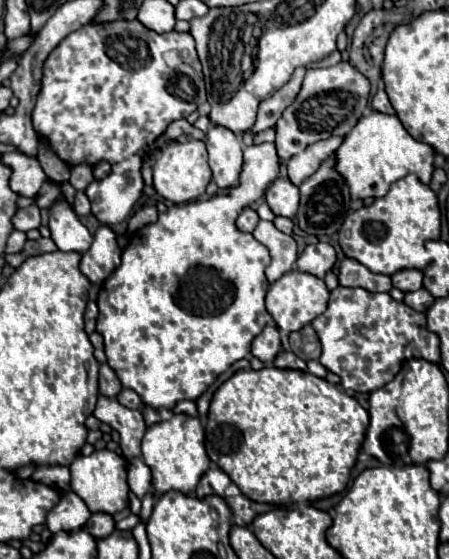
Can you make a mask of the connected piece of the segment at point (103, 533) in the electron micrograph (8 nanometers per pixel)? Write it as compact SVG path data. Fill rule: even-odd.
M94 513L86 525L88 533L94 535L96 539L102 539L102 537L108 537L114 529L116 529L116 523L114 519L108 515L108 513Z

